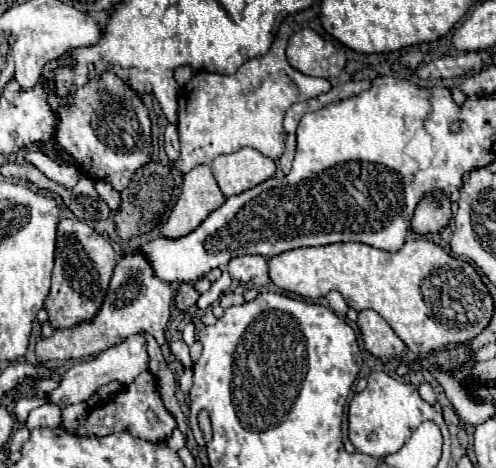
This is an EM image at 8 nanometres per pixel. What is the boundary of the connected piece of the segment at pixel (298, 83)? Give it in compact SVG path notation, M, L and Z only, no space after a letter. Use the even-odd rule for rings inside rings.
M287 16L279 28L277 40L265 56L243 62L233 76L197 72L193 80L179 90L177 128L181 154L171 164L181 174L187 174L199 164L211 164L217 156L233 154L243 146L255 148L261 154L279 160L287 140L287 132L283 130L283 116L287 108L329 92L331 88L325 78L311 78L289 66L285 46L289 36L297 30L299 26L295 24L293 16Z

